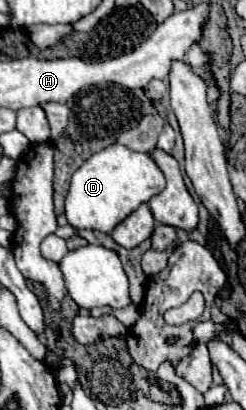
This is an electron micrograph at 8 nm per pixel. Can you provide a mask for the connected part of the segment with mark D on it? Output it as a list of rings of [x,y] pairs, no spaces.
[[[114,143],[106,147],[104,151],[98,151],[92,157],[88,157],[84,165],[74,173],[68,195],[66,195],[66,217],[68,217],[68,223],[76,229],[94,229],[94,231],[110,233],[122,219],[126,219],[142,203],[148,203],[162,189],[164,189],[164,175],[150,153],[138,153],[128,149],[126,145]]]

